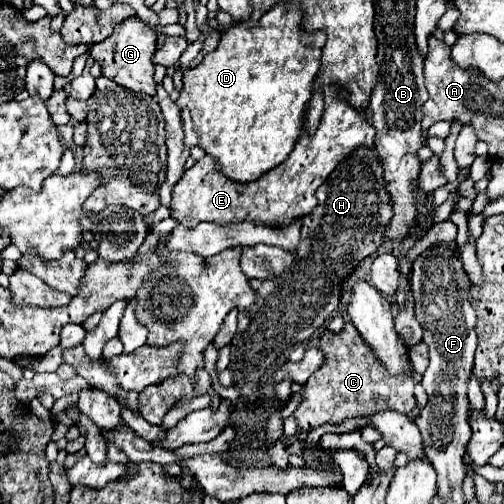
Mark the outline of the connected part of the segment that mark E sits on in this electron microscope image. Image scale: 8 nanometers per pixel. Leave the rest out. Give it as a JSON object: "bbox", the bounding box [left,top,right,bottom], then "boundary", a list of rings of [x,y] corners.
{"bbox":[172,84,376,226],"boundary":[[[336,84],[322,86],[322,96],[324,96],[324,112],[320,118],[320,124],[314,134],[306,130],[306,120],[304,120],[304,130],[290,152],[290,156],[276,168],[268,170],[254,182],[234,182],[226,178],[220,170],[216,170],[216,160],[210,158],[208,154],[200,158],[192,168],[184,172],[180,182],[174,186],[172,192],[172,216],[182,224],[182,226],[194,226],[196,222],[216,222],[216,224],[228,224],[228,222],[292,222],[292,218],[306,216],[310,214],[316,206],[316,190],[326,182],[326,178],[334,172],[334,168],[350,156],[354,150],[366,146],[372,148],[372,140],[376,136],[376,130],[372,124],[368,124],[368,112],[360,112],[350,106],[346,98],[340,96],[340,90]]]}

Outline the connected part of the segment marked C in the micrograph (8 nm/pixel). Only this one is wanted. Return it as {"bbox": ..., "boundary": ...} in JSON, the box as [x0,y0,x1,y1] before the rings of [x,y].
{"bbox":[294,322,416,430],"boundary":[[[346,322],[340,334],[326,330],[318,340],[318,348],[324,354],[324,366],[320,366],[308,378],[302,402],[294,412],[300,430],[312,430],[326,422],[340,424],[346,418],[358,418],[362,414],[370,414],[372,410],[382,408],[392,408],[408,414],[416,406],[416,382],[412,374],[388,374],[384,364],[376,358],[374,350],[362,340],[360,332],[352,322]]]}

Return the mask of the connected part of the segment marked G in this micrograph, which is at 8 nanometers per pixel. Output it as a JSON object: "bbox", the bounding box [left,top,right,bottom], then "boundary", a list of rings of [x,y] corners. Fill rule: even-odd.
{"bbox":[90,16,156,94],"boundary":[[[138,16],[134,18],[126,18],[124,22],[120,22],[116,26],[116,30],[112,32],[110,38],[94,44],[90,48],[90,58],[94,62],[100,62],[102,66],[102,74],[110,80],[114,80],[116,84],[136,90],[136,92],[144,92],[144,94],[156,94],[156,84],[154,84],[154,64],[152,64],[152,54],[156,50],[156,32],[152,26],[148,26],[144,20],[140,20]]]}

